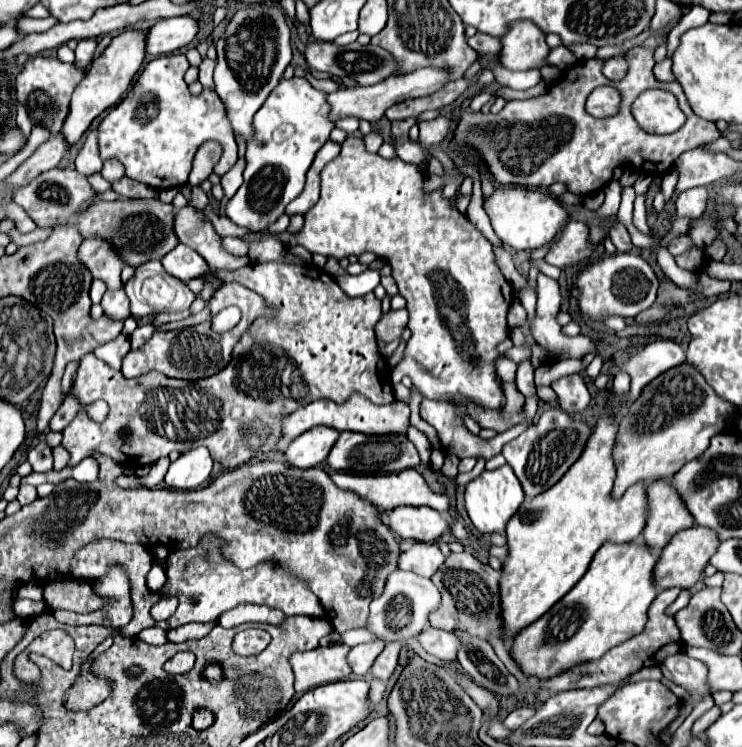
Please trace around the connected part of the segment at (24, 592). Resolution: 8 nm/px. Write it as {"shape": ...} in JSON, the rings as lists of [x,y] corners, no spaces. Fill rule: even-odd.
{"shape":[[[38,584],[20,586],[20,588],[16,590],[16,596],[18,596],[18,598],[28,598],[28,600],[32,600],[32,602],[38,602],[38,600],[42,600],[42,586],[38,586]]]}

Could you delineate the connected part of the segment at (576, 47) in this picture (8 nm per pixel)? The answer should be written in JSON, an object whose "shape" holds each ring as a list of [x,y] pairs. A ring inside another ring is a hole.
{"shape":[[[572,44],[572,48],[568,48],[578,60],[590,60],[596,54],[596,48],[592,44]]]}

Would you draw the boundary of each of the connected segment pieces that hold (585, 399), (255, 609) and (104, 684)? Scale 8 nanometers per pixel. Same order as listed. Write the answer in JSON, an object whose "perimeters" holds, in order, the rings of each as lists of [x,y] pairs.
{"perimeters":[[[[570,374],[564,378],[558,378],[552,382],[554,392],[558,394],[558,404],[568,414],[584,412],[584,408],[590,402],[590,392],[586,388],[586,382],[582,374]]],[[[242,604],[242,606],[236,606],[234,610],[222,614],[222,618],[218,620],[224,628],[234,628],[238,624],[244,624],[244,622],[270,622],[270,616],[274,616],[272,622],[282,622],[284,620],[284,614],[282,612],[268,612],[266,606],[256,606],[256,604]]],[[[106,638],[88,657],[87,661],[82,664],[76,682],[64,694],[64,706],[68,710],[88,710],[92,706],[98,706],[112,692],[114,684],[93,676],[90,668],[93,660],[112,646],[110,642],[112,642],[112,638]]]]}

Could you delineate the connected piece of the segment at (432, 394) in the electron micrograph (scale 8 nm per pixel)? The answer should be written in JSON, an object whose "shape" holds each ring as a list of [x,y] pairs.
{"shape":[[[346,138],[342,142],[342,152],[336,156],[336,160],[328,162],[324,172],[322,172],[322,192],[320,192],[320,200],[318,204],[304,214],[304,228],[300,230],[300,234],[288,234],[288,232],[282,232],[278,234],[278,240],[286,246],[304,246],[308,252],[312,254],[322,254],[322,256],[332,256],[336,260],[342,260],[342,258],[348,258],[348,256],[360,256],[362,252],[374,252],[378,258],[384,258],[388,260],[388,264],[392,266],[392,276],[400,288],[400,294],[406,298],[406,308],[408,308],[408,328],[412,332],[408,344],[406,344],[406,352],[404,352],[404,360],[391,369],[391,383],[393,384],[394,394],[396,400],[409,404],[411,390],[405,387],[401,382],[404,376],[410,376],[414,386],[426,396],[426,398],[432,398],[432,400],[444,400],[444,402],[450,402],[450,404],[456,404],[454,396],[466,396],[468,400],[474,400],[476,404],[484,406],[484,408],[500,408],[500,404],[504,404],[504,392],[500,388],[500,384],[496,382],[496,368],[494,368],[494,360],[500,358],[500,354],[496,352],[496,344],[506,340],[508,338],[508,324],[506,324],[506,312],[514,300],[514,290],[512,286],[506,282],[506,278],[502,276],[500,268],[496,266],[494,262],[494,252],[492,252],[492,244],[476,230],[476,226],[464,216],[460,214],[454,206],[452,206],[452,200],[444,200],[442,198],[442,192],[432,192],[432,194],[424,194],[422,192],[422,172],[414,166],[414,164],[408,164],[408,162],[402,162],[400,158],[392,158],[392,160],[386,160],[378,154],[370,154],[366,152],[364,148],[364,142],[362,138]]]}

